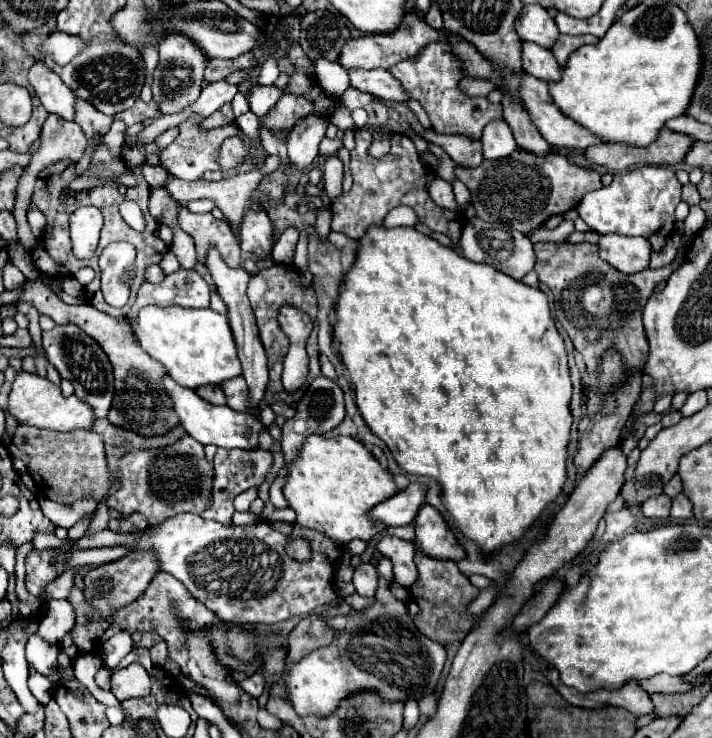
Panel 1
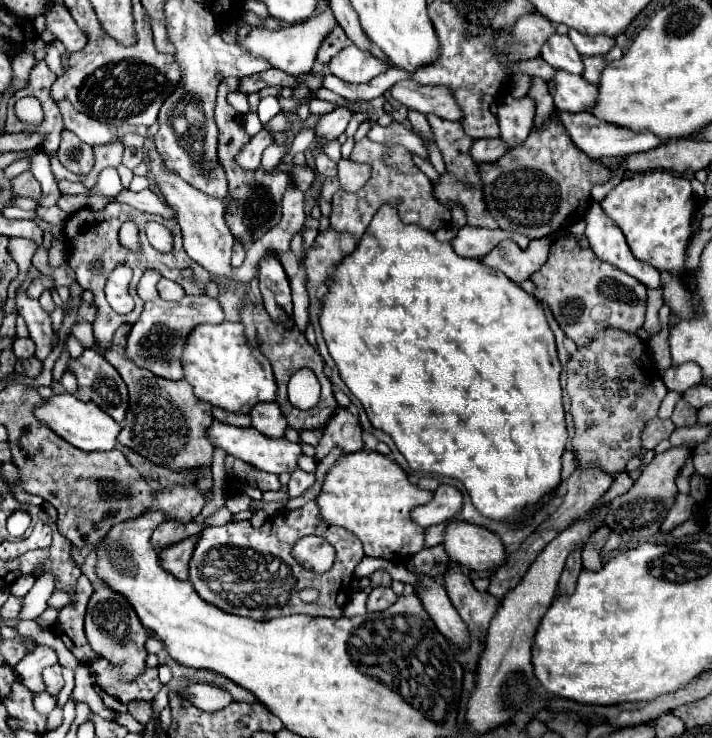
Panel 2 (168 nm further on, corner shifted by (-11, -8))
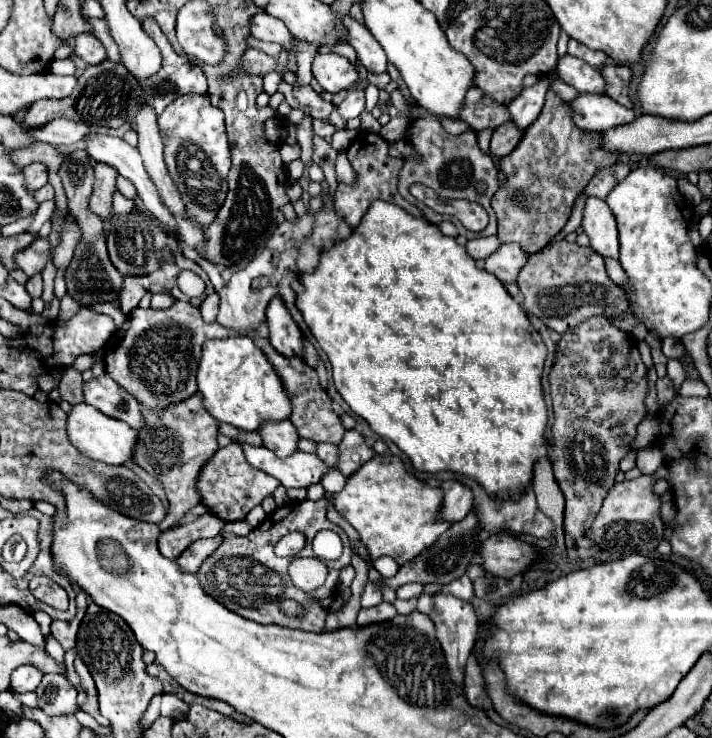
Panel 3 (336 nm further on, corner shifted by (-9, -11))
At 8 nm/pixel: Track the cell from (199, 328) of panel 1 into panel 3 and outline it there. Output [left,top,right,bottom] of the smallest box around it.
[197,335,291,431]

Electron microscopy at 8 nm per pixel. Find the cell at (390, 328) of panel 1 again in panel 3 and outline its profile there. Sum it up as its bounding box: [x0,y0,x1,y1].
[297,201,549,497]

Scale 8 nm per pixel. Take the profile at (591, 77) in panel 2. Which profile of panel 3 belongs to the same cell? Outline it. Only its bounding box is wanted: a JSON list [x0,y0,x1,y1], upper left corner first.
[601,65,633,107]

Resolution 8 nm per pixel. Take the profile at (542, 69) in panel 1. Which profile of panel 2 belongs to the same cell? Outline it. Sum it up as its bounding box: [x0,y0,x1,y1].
[549,70,599,112]

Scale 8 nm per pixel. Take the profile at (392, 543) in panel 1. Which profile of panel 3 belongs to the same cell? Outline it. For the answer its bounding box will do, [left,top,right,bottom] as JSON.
[465,655,491,709]

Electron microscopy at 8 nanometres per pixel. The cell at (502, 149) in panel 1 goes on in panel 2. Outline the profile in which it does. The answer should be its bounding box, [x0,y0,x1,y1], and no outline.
[499,98,535,148]

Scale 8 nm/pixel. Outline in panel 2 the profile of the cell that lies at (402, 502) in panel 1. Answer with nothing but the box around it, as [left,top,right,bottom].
[413,484,463,528]

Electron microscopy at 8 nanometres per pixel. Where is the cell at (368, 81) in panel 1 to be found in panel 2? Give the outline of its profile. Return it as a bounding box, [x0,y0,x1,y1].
[391,80,463,122]

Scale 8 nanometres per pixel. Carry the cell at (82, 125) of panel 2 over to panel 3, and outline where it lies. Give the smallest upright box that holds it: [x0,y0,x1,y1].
[83,131,177,231]

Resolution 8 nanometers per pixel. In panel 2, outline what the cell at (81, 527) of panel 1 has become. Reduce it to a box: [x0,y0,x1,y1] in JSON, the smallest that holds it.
[2,574,53,628]

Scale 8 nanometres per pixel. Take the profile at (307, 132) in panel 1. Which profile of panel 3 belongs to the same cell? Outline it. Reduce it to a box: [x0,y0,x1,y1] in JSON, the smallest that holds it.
[337,87,365,121]

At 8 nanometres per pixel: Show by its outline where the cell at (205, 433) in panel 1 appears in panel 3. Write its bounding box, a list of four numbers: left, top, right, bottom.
[241,443,329,487]

